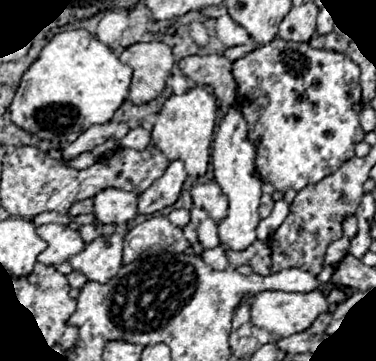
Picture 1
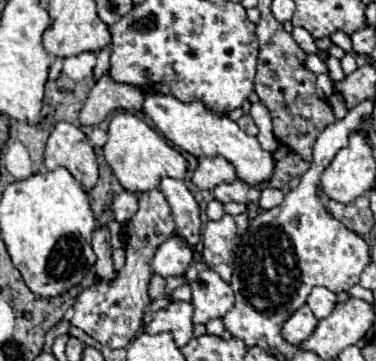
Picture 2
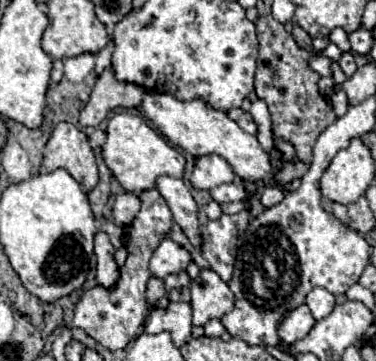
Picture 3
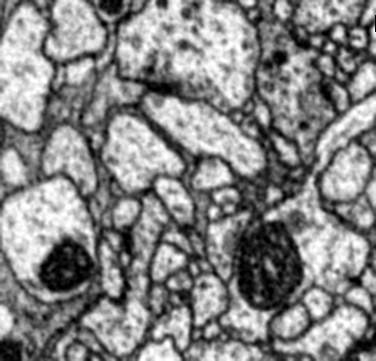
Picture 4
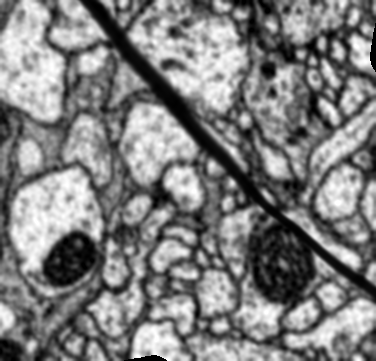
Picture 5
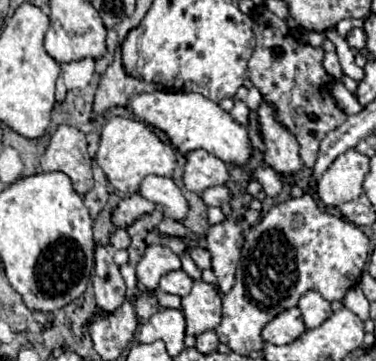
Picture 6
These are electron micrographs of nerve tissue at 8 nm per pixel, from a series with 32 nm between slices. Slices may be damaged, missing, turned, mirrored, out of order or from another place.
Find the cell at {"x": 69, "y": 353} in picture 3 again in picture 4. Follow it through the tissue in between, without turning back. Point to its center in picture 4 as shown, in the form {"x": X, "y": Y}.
{"x": 78, "y": 354}

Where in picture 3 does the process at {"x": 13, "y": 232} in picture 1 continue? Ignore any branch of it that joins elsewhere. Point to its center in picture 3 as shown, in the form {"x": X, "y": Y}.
{"x": 153, "y": 360}

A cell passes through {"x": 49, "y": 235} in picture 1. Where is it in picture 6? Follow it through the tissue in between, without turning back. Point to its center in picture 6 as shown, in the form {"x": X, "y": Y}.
{"x": 168, "y": 326}

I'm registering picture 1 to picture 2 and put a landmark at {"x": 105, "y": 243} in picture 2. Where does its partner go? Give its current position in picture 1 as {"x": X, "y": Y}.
{"x": 91, "y": 143}

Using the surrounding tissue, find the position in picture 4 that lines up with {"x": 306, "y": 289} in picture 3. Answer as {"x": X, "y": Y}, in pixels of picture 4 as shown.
{"x": 305, "y": 289}

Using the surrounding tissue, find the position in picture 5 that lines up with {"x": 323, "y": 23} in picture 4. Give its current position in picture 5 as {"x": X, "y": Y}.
{"x": 307, "y": 36}

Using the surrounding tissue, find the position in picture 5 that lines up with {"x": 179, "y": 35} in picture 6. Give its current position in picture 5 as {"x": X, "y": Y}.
{"x": 168, "y": 54}

